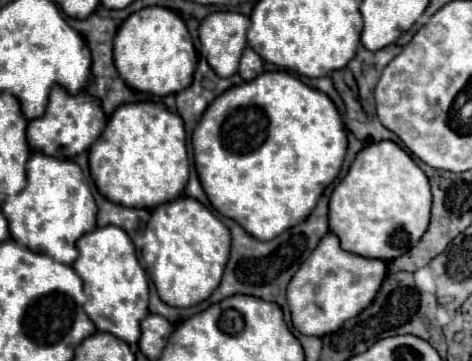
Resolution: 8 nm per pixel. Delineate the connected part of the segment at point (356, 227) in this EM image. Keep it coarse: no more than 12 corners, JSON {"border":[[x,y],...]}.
{"border":[[364,146],[330,196],[342,250],[388,262],[430,222],[426,174]]}

